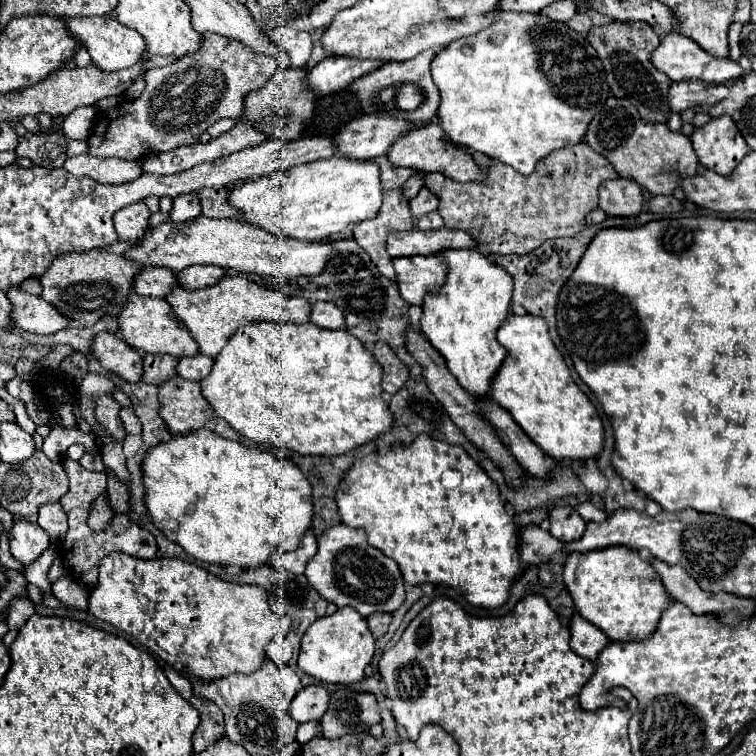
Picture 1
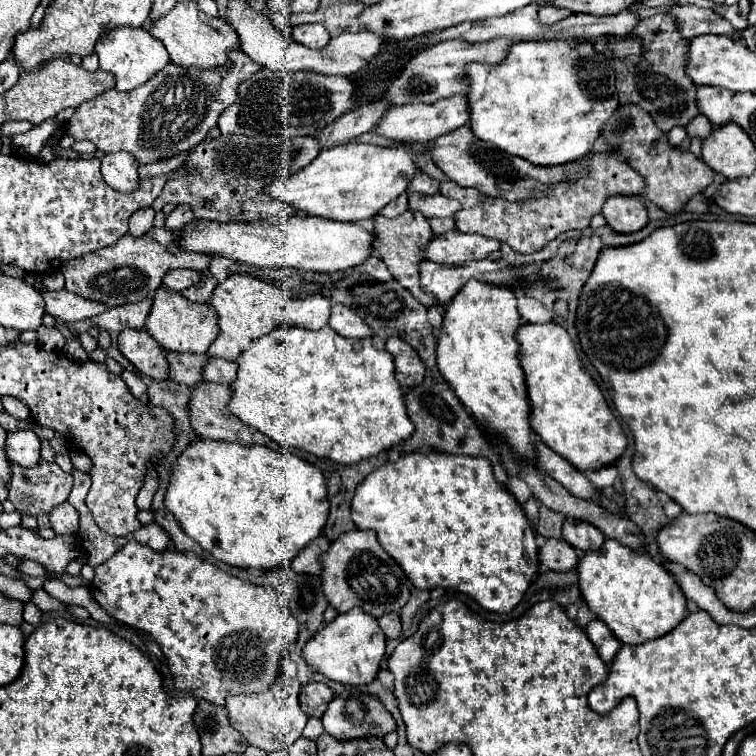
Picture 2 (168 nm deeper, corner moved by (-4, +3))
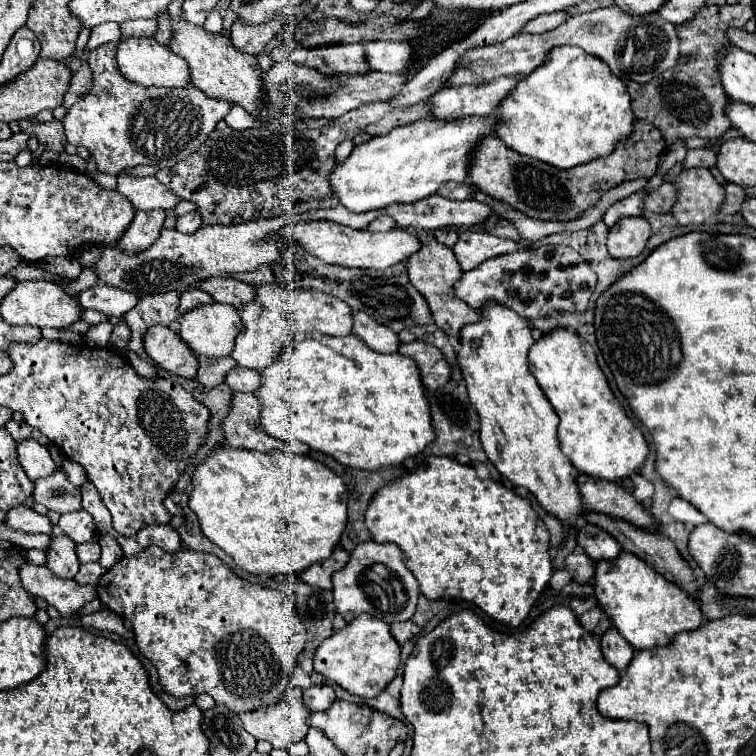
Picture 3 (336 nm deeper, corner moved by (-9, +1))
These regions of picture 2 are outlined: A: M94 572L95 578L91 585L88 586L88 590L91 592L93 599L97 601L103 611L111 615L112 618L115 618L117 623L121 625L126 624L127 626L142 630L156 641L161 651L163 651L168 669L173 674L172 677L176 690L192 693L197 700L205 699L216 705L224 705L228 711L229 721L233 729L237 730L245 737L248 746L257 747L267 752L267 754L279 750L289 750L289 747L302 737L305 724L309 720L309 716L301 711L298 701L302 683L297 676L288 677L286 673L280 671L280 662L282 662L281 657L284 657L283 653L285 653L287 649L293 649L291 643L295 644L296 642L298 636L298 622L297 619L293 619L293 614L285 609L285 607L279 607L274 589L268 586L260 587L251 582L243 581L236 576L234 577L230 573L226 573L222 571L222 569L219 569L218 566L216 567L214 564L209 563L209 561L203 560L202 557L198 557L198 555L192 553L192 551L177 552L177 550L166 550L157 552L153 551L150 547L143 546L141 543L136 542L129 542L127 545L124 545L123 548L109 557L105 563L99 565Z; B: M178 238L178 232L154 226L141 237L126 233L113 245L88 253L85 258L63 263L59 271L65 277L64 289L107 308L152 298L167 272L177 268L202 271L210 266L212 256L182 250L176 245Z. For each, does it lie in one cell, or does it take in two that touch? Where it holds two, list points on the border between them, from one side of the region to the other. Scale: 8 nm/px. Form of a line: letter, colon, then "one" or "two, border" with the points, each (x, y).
A: two, border (279, 670), (264, 690), (233, 694), (224, 704)
B: one

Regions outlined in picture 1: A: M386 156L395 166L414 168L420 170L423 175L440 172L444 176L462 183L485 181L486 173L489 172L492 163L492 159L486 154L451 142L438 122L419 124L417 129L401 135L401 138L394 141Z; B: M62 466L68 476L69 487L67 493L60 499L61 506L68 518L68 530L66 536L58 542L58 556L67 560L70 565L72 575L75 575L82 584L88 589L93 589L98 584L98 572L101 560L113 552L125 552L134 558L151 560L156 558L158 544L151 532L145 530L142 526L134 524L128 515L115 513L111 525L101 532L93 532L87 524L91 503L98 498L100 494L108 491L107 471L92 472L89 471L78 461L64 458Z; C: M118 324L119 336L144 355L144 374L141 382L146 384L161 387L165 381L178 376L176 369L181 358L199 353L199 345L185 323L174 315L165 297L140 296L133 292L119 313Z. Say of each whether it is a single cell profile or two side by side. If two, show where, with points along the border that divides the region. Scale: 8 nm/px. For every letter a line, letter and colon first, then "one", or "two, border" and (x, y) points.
A: one
B: one
C: two, border (144, 355), (147, 353), (164, 353), (180, 358)

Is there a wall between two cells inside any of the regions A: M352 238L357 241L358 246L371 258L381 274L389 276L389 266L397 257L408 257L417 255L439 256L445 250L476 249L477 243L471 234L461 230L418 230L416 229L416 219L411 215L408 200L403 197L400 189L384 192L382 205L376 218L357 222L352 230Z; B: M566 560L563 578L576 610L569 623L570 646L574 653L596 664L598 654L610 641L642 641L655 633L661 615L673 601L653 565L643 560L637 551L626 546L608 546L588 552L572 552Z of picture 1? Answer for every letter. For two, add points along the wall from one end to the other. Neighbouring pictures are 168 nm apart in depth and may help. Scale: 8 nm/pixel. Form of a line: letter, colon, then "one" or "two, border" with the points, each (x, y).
A: two, border (415, 229), (393, 230), (387, 236), (386, 251), (393, 259)
B: two, border (576, 612), (596, 625), (610, 640)

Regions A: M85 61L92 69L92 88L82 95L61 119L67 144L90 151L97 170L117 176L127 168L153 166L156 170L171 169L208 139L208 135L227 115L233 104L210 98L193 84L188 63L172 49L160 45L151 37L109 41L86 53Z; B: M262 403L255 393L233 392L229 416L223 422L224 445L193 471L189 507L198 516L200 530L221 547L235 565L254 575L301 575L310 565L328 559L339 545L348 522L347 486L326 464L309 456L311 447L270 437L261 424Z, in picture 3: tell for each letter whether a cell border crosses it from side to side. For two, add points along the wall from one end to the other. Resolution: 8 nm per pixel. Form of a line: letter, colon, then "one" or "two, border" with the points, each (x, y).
A: two, border (119, 42), (117, 66), (129, 80), (144, 86), (169, 88), (192, 84)
B: two, border (224, 445), (262, 452), (280, 449), (308, 454)

